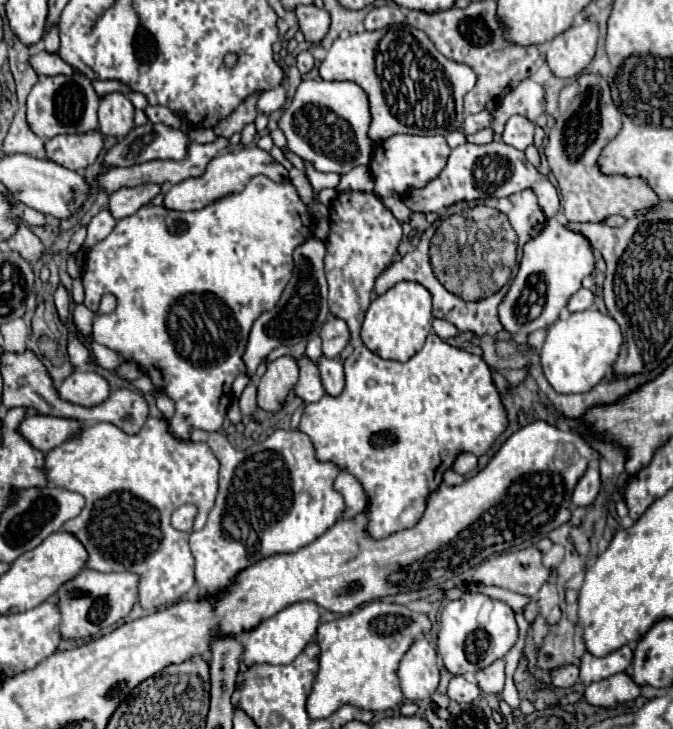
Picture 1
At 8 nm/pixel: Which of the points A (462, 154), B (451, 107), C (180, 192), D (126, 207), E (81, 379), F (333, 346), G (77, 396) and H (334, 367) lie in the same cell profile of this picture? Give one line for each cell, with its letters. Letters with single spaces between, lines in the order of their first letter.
A
B
C
D
E G
F
H

